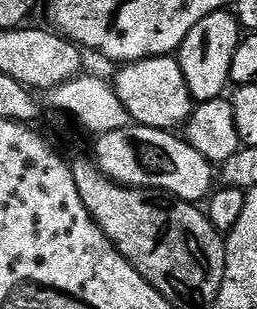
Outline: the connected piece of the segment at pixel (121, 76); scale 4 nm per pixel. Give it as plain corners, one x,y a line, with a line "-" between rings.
173,55
144,58
121,65
117,71
112,76
112,83
120,102
124,102
124,110
128,110
134,124
143,124
146,128
178,130
190,119
196,101
190,95
188,82
184,82
184,74

